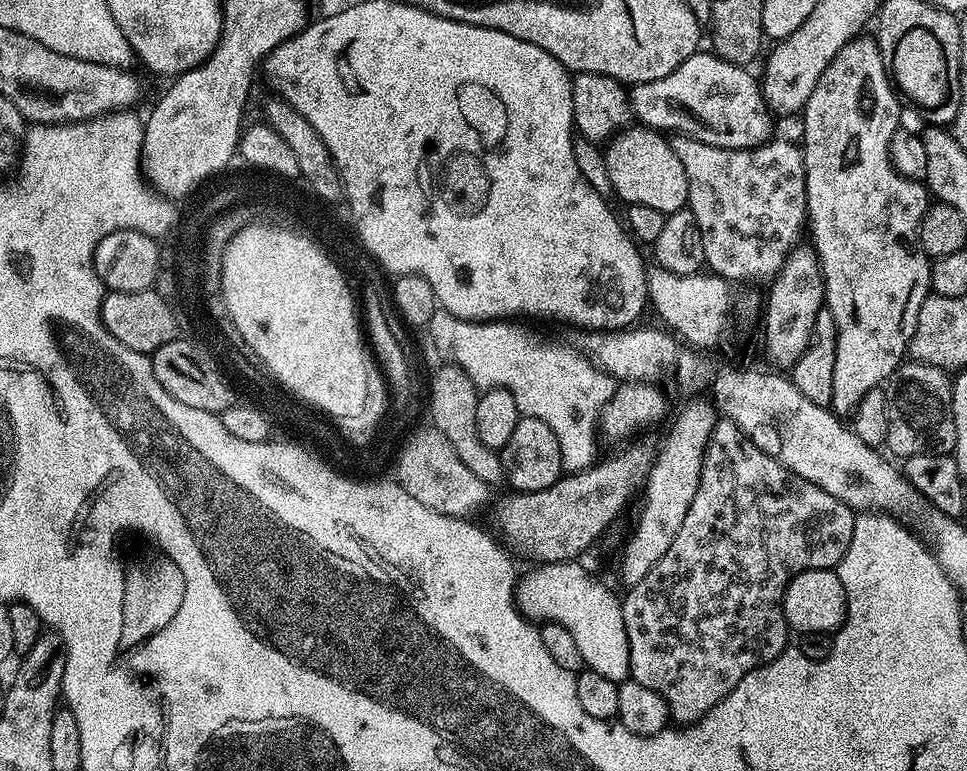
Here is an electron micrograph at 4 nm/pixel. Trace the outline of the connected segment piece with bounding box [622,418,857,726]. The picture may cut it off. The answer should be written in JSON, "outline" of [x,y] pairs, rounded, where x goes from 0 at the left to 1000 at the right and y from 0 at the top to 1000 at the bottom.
{"outline":[[[748,542],[741,543],[736,567],[732,575],[732,582],[726,599],[726,620],[722,625],[722,641],[718,641],[718,651],[714,651],[714,661],[709,661],[709,673],[706,674],[704,685],[701,687],[697,703],[693,703],[693,713],[685,719],[685,724],[664,750],[664,755],[653,759],[648,764],[649,769],[643,773],[643,802],[647,807],[647,827],[651,827],[651,869],[653,881],[659,882],[668,895],[676,895],[676,900],[685,900],[685,905],[691,917],[692,930],[699,934],[700,940],[710,942],[722,936],[727,929],[733,927],[737,918],[741,918],[743,911],[767,885],[776,869],[784,864],[794,861],[805,848],[809,848],[812,840],[816,839],[817,816],[815,803],[811,799],[811,767],[816,755],[825,744],[829,744],[839,737],[859,737],[863,738],[871,729],[875,713],[879,708],[879,698],[883,698],[883,677],[886,665],[879,656],[875,656],[862,641],[854,641],[842,625],[834,625],[825,615],[821,615],[812,602],[796,594],[767,558],[763,555],[757,545]]]}

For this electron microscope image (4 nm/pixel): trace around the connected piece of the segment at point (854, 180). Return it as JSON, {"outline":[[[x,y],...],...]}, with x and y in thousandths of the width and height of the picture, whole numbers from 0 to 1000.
{"outline":[[[890,44],[875,60],[871,60],[871,65],[867,65],[862,80],[858,80],[858,86],[854,86],[850,101],[846,101],[846,112],[842,112],[842,122],[838,122],[829,147],[829,154],[831,154],[829,196],[831,200],[834,257],[836,258],[834,288],[838,294],[838,306],[840,301],[839,320],[844,324],[844,332],[848,336],[848,349],[852,357],[852,393],[858,402],[858,407],[862,407],[865,463],[862,464],[862,516],[858,528],[870,542],[880,541],[887,521],[891,521],[891,516],[896,516],[896,511],[900,506],[911,502],[925,485],[928,475],[940,460],[945,428],[949,423],[949,402],[953,402],[953,392],[962,383],[964,344],[951,313],[951,289],[956,281],[956,274],[960,271],[962,250],[952,235],[942,233],[931,226],[922,214],[920,205],[920,179],[933,161],[930,134],[932,135],[932,131],[929,128],[929,121],[918,97],[918,89],[914,87],[914,77],[909,60],[901,45]]]}

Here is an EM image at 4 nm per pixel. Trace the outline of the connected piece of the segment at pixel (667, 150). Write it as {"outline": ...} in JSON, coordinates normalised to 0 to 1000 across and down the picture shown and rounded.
{"outline":[[[650,163],[644,171],[637,173],[628,183],[625,209],[631,220],[631,236],[634,250],[645,258],[646,266],[673,267],[685,276],[699,275],[711,262],[711,232],[709,220],[705,220],[705,210],[697,201],[697,195],[690,175],[677,171],[674,166]]]}

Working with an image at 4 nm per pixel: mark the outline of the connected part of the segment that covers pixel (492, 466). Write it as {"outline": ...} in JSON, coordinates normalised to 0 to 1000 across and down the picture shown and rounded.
{"outline":[[[460,471],[459,477],[455,477],[447,488],[447,537],[445,545],[452,550],[456,562],[469,578],[469,589],[478,594],[478,601],[491,615],[492,619],[498,620],[498,625],[506,630],[512,628],[520,629],[521,602],[517,598],[517,586],[504,581],[494,565],[494,547],[492,546],[492,533],[496,515],[494,505],[490,495],[477,477],[469,472]]]}

